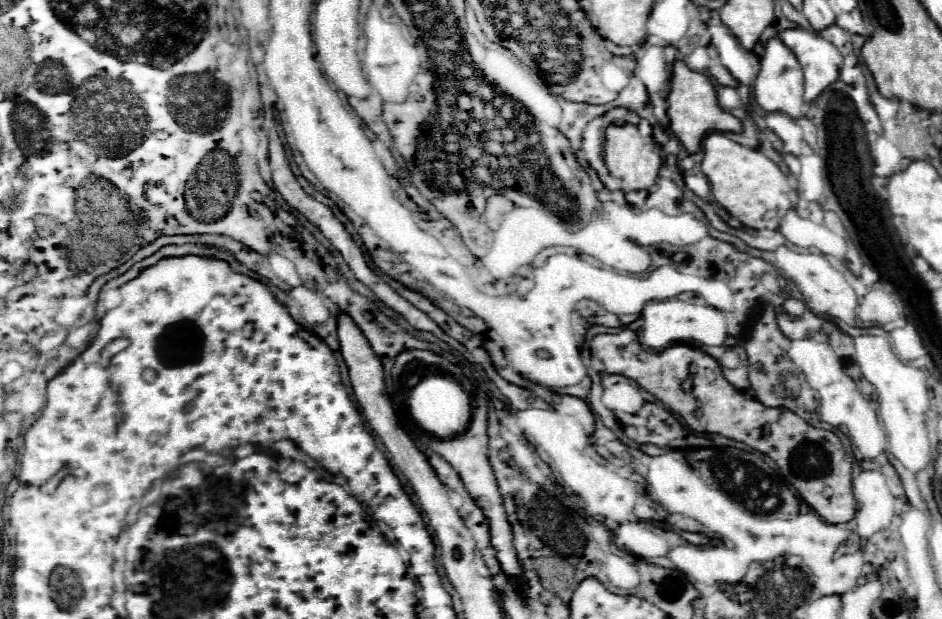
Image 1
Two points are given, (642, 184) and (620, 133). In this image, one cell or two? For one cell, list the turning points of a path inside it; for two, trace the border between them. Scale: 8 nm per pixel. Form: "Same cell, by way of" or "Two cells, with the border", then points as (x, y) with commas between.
Same cell, by way of (640, 158)

